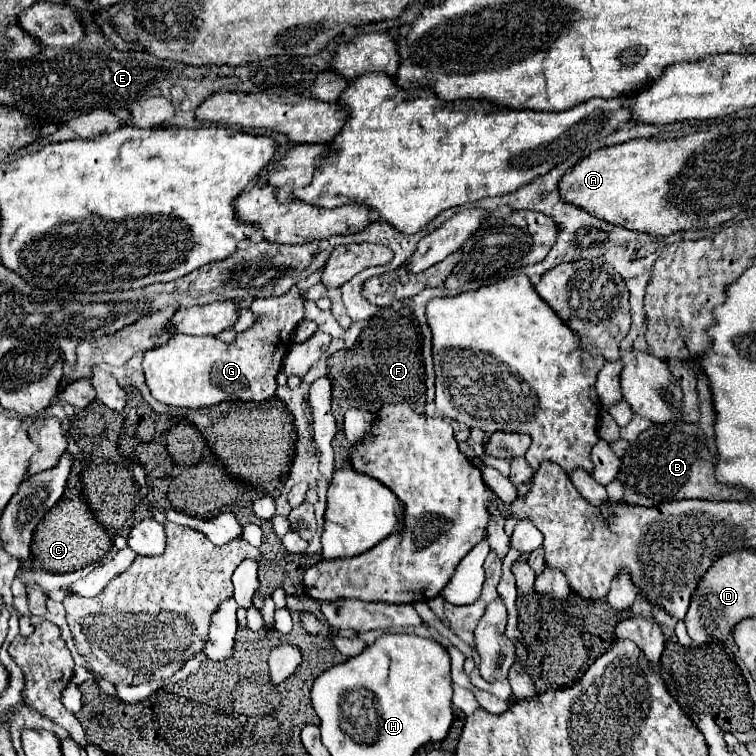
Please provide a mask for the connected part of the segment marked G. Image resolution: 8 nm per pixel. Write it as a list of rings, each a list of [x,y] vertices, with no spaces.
[[[296,286],[276,298],[256,298],[250,304],[254,314],[254,324],[236,334],[232,344],[220,342],[214,336],[188,336],[188,334],[174,334],[164,346],[148,350],[144,354],[144,374],[146,384],[156,400],[176,408],[206,408],[220,404],[224,400],[270,400],[278,388],[276,376],[282,370],[282,358],[292,344],[292,334],[296,326],[304,320],[304,292]]]

